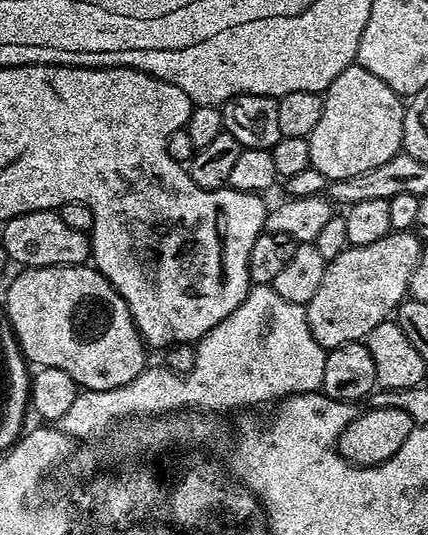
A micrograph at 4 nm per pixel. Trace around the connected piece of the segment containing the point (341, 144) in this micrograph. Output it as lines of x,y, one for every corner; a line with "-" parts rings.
355,62
344,68
344,72
340,72
339,76
332,80
332,84
321,97
323,111
316,128
313,128
309,135
309,158
311,167
324,175
327,181
357,176
367,168
376,168
379,164
392,160
392,156
396,156
402,150
406,115
403,99
396,92
392,92
392,88
384,84
384,80
372,76
372,72
368,72
363,66

